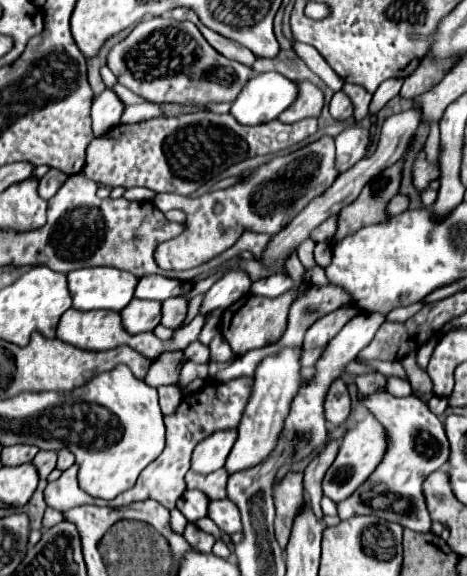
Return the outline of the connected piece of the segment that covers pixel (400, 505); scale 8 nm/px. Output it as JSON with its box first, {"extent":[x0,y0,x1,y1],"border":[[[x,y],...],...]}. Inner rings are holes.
{"extent":[337,391,449,531],"border":[[[377,391],[359,399],[359,405],[363,405],[385,427],[389,447],[377,471],[373,471],[373,475],[369,475],[369,479],[349,499],[337,503],[339,519],[349,519],[353,515],[375,515],[413,531],[431,531],[431,517],[421,485],[429,473],[443,467],[449,459],[449,441],[445,437],[443,423],[415,395],[393,397],[389,391]]]}

